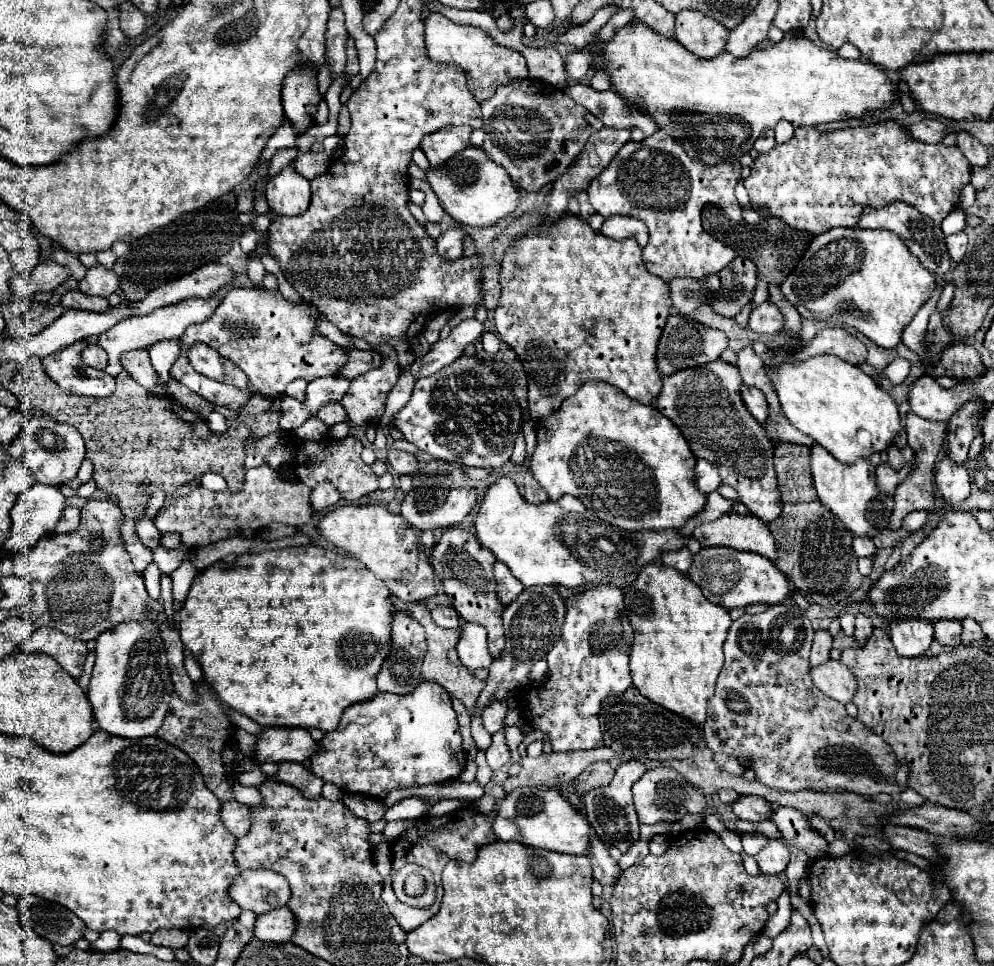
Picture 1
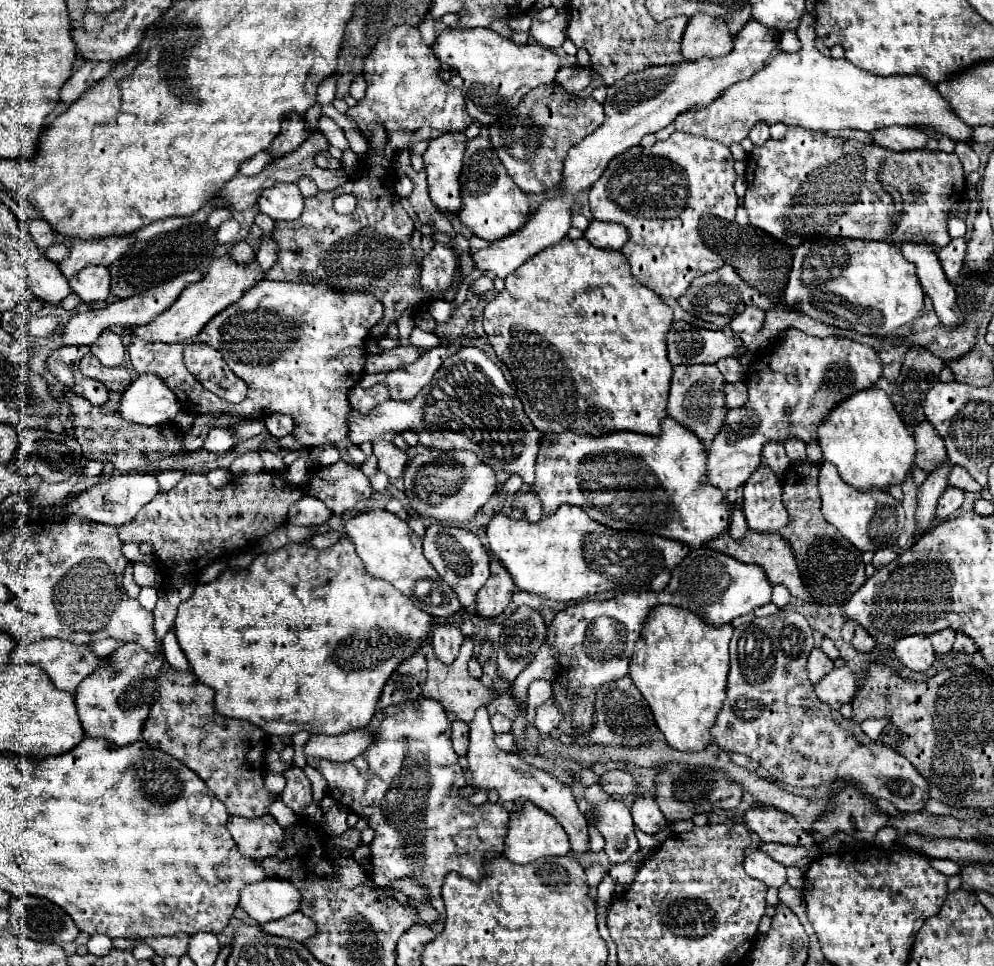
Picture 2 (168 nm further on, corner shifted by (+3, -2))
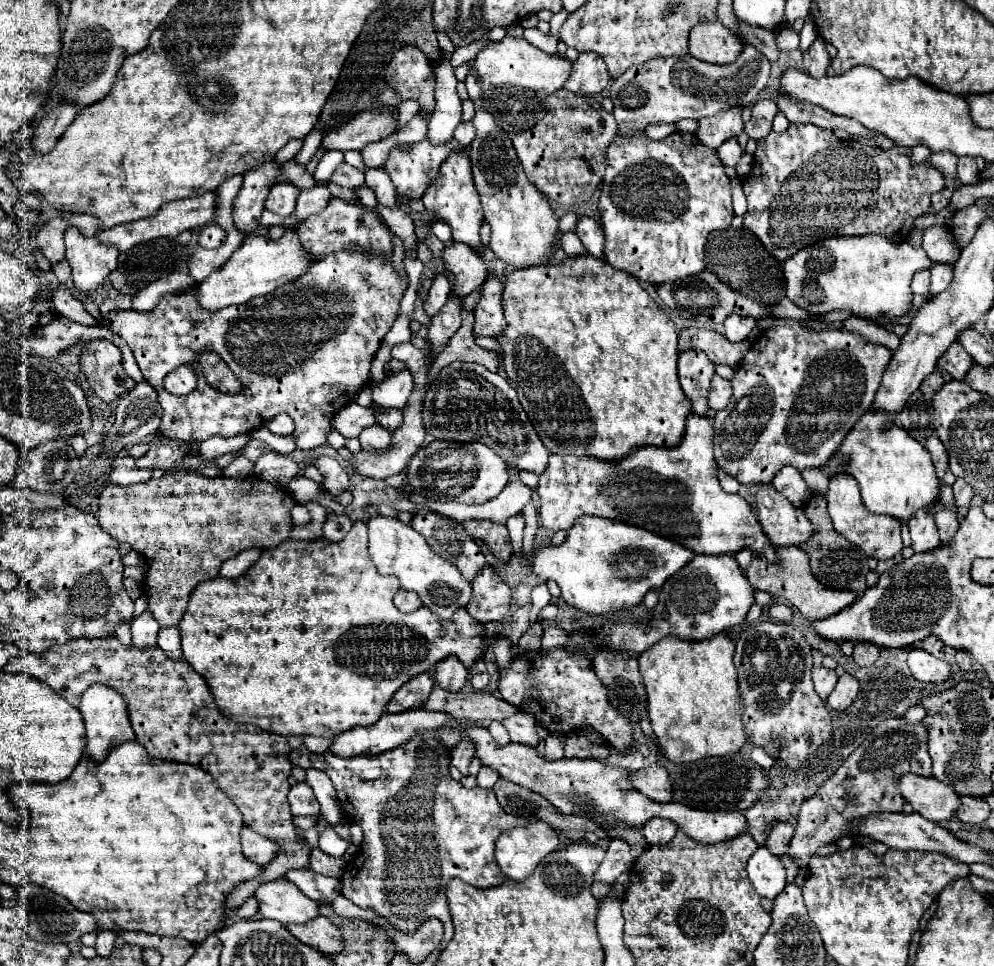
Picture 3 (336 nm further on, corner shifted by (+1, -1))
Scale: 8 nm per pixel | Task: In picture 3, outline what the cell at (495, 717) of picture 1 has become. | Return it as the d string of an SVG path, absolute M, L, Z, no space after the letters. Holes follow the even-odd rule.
M518 711L516 715L512 715L510 719L504 721L504 727L506 727L512 743L522 743L522 745L538 747L540 737L536 733L536 721L530 717L530 713Z

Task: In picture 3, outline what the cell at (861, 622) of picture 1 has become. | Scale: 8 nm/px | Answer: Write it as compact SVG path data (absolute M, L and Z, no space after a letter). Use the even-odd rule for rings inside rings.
M858 643L858 645L854 645L854 655L852 657L860 667L868 667L878 659L878 653L880 653L880 647Z

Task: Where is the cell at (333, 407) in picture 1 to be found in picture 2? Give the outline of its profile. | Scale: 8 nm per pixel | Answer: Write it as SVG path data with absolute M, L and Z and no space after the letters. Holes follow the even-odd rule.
M260 280L256 286L246 290L230 310L222 310L218 318L212 318L196 342L206 342L208 346L222 352L226 364L236 376L248 384L248 396L242 404L228 404L216 394L208 392L184 366L182 348L184 344L162 344L144 342L140 338L130 338L128 354L136 374L158 374L176 394L184 412L190 414L222 414L236 412L244 418L266 418L274 412L290 414L296 422L292 432L300 446L322 446L326 442L340 442L348 436L348 390L358 384L364 372L364 338L368 338L370 328L384 318L384 306L370 294L340 294L326 284L296 284L296 282L270 282Z

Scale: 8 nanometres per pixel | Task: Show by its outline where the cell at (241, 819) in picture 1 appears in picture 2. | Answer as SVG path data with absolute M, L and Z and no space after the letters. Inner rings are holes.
M270 814L256 820L230 816L226 828L246 858L266 858L276 854L284 840L284 828L278 826Z

